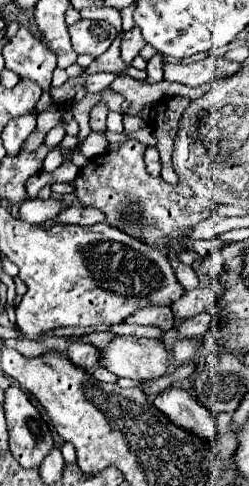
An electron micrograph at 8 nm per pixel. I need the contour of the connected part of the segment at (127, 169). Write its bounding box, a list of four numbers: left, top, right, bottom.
[73,139,215,251]

